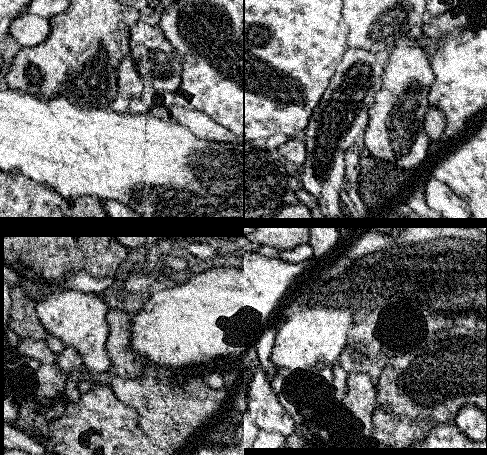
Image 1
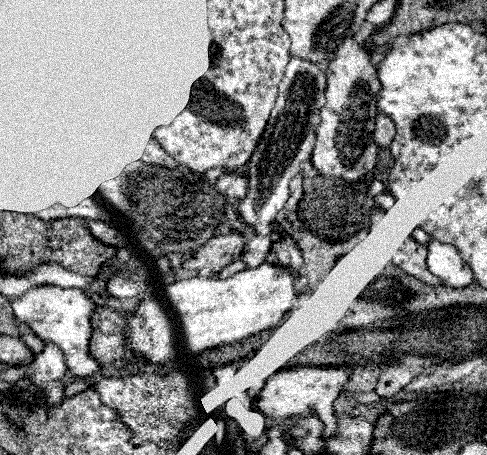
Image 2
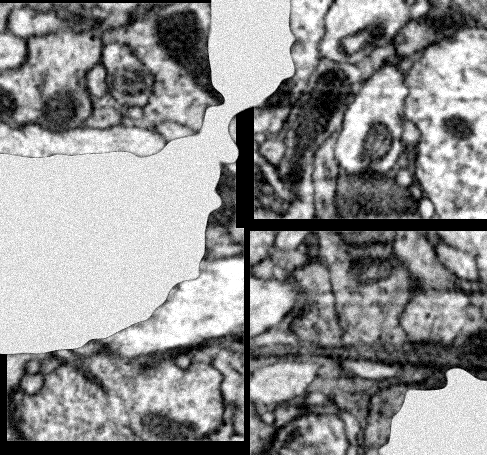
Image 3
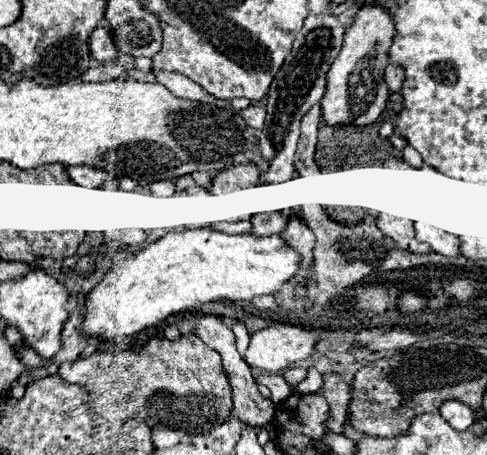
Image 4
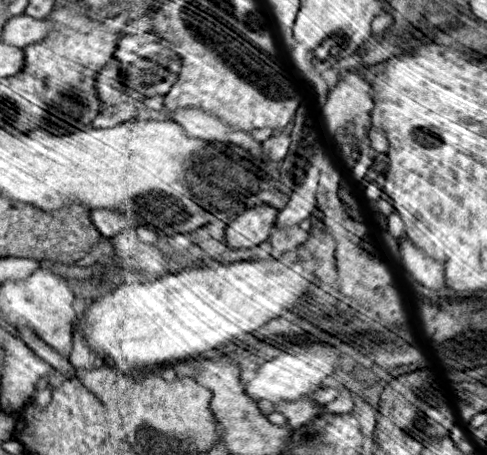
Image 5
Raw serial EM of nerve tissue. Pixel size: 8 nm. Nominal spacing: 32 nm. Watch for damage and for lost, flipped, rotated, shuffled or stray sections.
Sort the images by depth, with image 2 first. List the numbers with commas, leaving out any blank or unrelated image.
2, 1, 4, 5, 3

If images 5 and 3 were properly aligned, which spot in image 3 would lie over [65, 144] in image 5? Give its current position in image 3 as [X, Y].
[61, 139]

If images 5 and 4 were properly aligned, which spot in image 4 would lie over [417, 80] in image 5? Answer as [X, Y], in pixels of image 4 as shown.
[439, 5]

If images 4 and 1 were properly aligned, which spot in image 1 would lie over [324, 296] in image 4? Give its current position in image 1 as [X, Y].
[346, 267]

